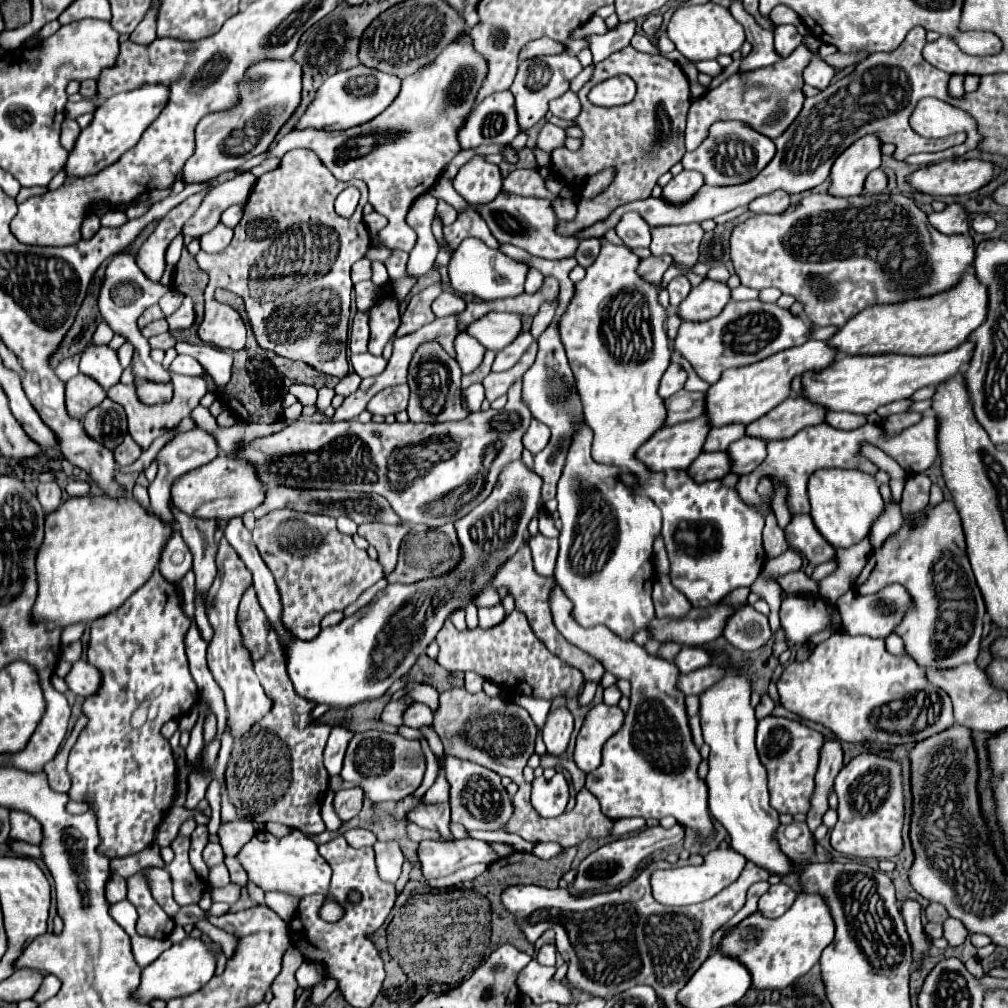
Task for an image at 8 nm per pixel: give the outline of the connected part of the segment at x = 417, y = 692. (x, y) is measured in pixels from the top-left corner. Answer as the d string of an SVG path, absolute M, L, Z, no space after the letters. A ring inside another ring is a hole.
M410 681L407 685L407 689L409 691L409 695L415 701L426 704L432 711L437 709L439 693L434 687Z

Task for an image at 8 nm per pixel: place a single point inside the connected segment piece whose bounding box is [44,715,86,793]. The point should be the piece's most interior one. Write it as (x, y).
(56, 770)

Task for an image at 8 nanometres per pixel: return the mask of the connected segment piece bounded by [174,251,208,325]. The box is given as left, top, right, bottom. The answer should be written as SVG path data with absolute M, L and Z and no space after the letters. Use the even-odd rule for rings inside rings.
M188 251L182 253L178 265L176 265L176 277L174 277L174 287L180 293L192 295L196 303L196 325L202 321L202 311L204 311L204 287L208 283L208 275L196 265L196 259L188 255Z

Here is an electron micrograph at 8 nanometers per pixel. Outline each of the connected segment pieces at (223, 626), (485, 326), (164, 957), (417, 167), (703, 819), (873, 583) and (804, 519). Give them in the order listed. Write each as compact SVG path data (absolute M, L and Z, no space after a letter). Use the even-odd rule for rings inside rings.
M220 541L218 555L216 555L216 565L218 573L216 579L212 581L212 587L206 593L206 617L214 629L214 635L208 643L208 667L224 691L226 699L226 709L228 709L228 731L232 737L240 737L252 729L252 723L258 723L272 707L272 701L260 687L260 681L256 679L256 671L252 667L252 657L248 655L248 649L242 643L240 627L236 623L236 613L238 613L238 603L248 587L252 587L252 573L248 567L244 567L244 561L236 551L230 547L228 541Z
M490 311L488 315L482 315L480 319L472 321L472 327L468 327L466 333L486 349L500 351L518 337L520 327L522 323L518 315Z
M186 937L182 943L172 945L154 963L150 963L148 967L142 969L140 985L136 987L136 991L132 993L132 997L136 1001L140 1001L140 1003L150 1005L154 999L170 1001L174 997L190 995L190 993L198 991L200 987L204 987L212 979L214 969L216 969L216 961L214 961L212 951L200 939Z
M464 35L452 45L448 45L436 57L436 61L422 67L414 75L406 77L402 81L402 89L394 99L394 103L370 123L354 127L352 131L332 131L332 133L316 131L316 129L290 131L274 147L246 161L244 167L238 170L249 172L250 167L260 165L270 157L280 159L284 153L288 153L294 147L312 149L336 179L340 181L362 179L368 185L370 203L378 213L382 213L388 219L388 227L376 233L378 239L376 247L410 251L416 243L416 233L412 227L406 225L404 217L412 201L424 195L426 191L430 191L442 167L460 151L456 129L468 115L484 75L486 75L486 65L482 57L474 51L468 35Z
M556 587L550 595L552 617L558 631L576 647L596 657L606 671L630 681L630 707L624 717L624 725L608 743L604 743L602 763L596 771L588 773L586 787L598 797L602 813L610 819L644 817L662 819L672 815L682 827L694 831L700 845L712 843L716 829L708 811L708 787L698 777L698 765L702 761L696 747L686 715L686 695L676 687L680 671L672 661L646 653L644 647L634 641L622 641L608 627L580 627L572 617L572 603Z
M942 501L938 505L928 503L922 511L912 513L912 515L904 515L904 523L902 523L900 531L896 535L890 535L886 539L886 543L882 543L882 547L878 547L870 553L866 567L862 569L862 573L856 579L856 591L862 593L862 595L878 593L888 583L902 583L914 599L914 609L906 613L900 627L896 627L896 633L904 639L908 655L920 667L956 667L956 665L962 665L962 663L974 663L976 661L978 649L980 649L982 619L984 619L984 613L986 613L986 605L984 605L982 593L976 585L974 573L970 569L970 561L966 557L966 543L964 543L964 533L962 533L962 525L960 525L960 515L958 515L952 501ZM954 587L958 587L960 591L966 591L966 607L970 607L972 617L970 615L964 617L966 619L966 627L964 627L966 629L966 645L944 649L936 643L936 631L938 631L936 623L938 623L938 615L940 615L940 595L938 595L938 591L954 591Z
M794 515L784 533L790 547L798 553L804 553L808 559L808 567L804 569L807 575L812 575L816 565L836 557L836 549L816 531L810 515Z

